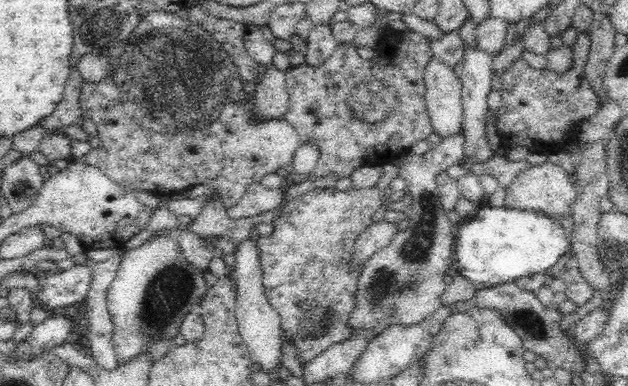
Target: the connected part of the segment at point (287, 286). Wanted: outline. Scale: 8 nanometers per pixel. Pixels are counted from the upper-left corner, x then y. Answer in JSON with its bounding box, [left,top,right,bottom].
[257,188,381,365]

